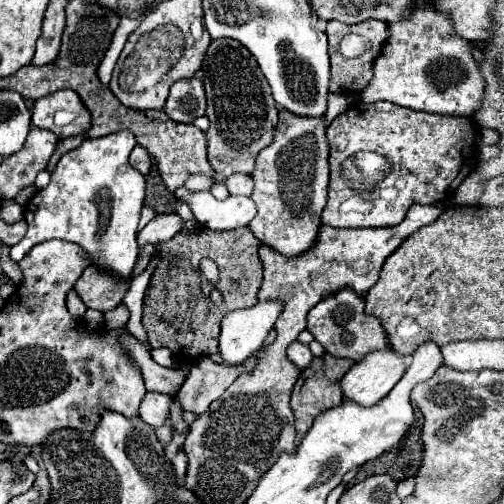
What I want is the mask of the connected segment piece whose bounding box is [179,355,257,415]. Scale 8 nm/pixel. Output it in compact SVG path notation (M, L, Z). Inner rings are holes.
M257 355L249 357L239 367L227 367L213 363L209 357L201 357L191 367L191 375L187 377L187 383L183 383L179 391L179 403L183 405L185 411L201 415L209 407L209 403L213 403L225 391L225 387L229 387L233 379L241 375L241 371L251 371L255 359Z

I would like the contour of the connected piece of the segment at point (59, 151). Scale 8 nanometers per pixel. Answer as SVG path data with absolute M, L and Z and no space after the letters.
M69 137L69 139L63 139L63 141L59 141L57 143L57 149L55 149L55 153L51 155L51 159L49 159L49 165L47 165L47 171L49 173L53 173L55 171L55 167L57 167L57 163L59 163L59 159L67 153L67 151L71 151L71 149L75 149L81 141L83 141L85 137Z

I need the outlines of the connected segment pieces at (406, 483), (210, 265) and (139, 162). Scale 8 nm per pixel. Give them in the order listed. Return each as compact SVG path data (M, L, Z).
M410 477L398 482L396 493L401 500L404 500L413 493L413 489L415 489L415 479Z
M202 259L199 267L201 267L200 271L203 272L202 275L215 285L218 281L219 274L217 265L210 259Z
M137 145L137 147L131 151L129 163L131 163L135 169L139 169L143 175L147 175L147 173L149 173L151 159L149 159L149 153L147 153L147 151L145 151L141 145Z

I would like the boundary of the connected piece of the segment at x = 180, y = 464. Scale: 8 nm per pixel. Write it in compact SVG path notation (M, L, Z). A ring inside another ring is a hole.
M179 451L179 455L173 459L173 471L175 471L175 477L177 477L177 483L179 483L179 485L183 485L185 467L187 467L187 457L185 457L183 451Z

